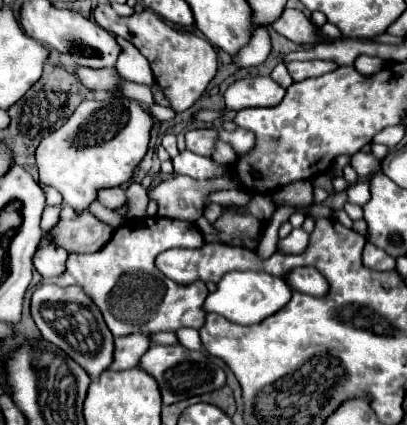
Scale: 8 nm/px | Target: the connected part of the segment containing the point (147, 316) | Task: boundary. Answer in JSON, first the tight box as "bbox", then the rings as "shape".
{"bbox":[39,218,207,336],"shape":[[[133,218],[133,220],[127,220],[123,226],[119,226],[113,232],[111,242],[107,242],[107,246],[103,246],[101,250],[97,250],[93,254],[69,252],[67,262],[65,262],[65,272],[55,278],[41,278],[39,284],[81,286],[83,292],[87,296],[91,296],[91,300],[99,306],[103,320],[113,336],[173,332],[181,326],[199,328],[205,318],[205,312],[199,310],[199,306],[203,304],[203,298],[207,296],[205,284],[201,280],[195,280],[191,284],[177,284],[177,282],[169,280],[165,274],[161,274],[155,266],[155,258],[169,248],[199,248],[199,246],[203,246],[203,238],[199,242],[199,236],[201,234],[193,222],[183,222],[183,220],[173,220],[173,218]]]}

